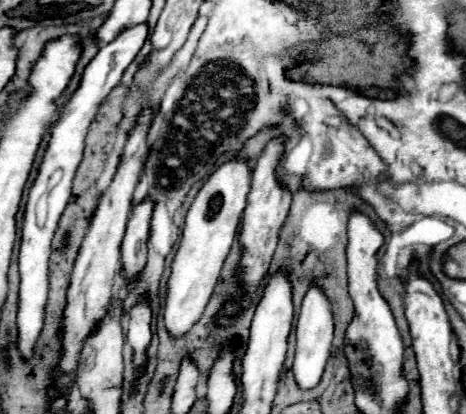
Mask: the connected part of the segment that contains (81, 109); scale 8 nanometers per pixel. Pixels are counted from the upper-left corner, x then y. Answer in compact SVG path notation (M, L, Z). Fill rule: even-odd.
M142 23L142 25L130 27L128 31L122 31L112 43L100 47L98 53L84 67L78 89L66 101L66 105L60 111L58 121L50 129L50 141L46 145L46 151L44 151L42 163L38 167L36 179L28 191L20 251L18 251L20 291L18 291L16 325L18 325L18 351L20 351L22 359L26 359L26 361L30 361L34 357L36 341L38 341L40 331L44 327L44 311L46 311L46 301L48 301L50 243L52 243L54 231L58 227L60 215L62 215L62 211L64 211L64 207L72 195L72 179L74 179L74 173L82 161L84 139L86 139L88 127L90 127L92 119L96 117L100 103L120 83L124 69L136 59L136 55L140 53L146 39L148 39L148 27L146 27L146 23Z

